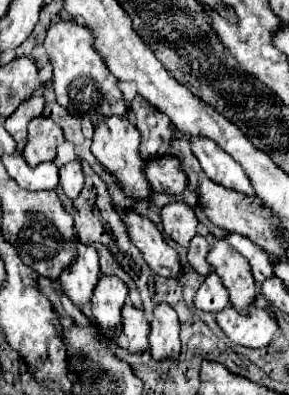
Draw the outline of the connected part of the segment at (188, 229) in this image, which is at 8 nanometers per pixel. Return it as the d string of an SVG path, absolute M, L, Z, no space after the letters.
M170 202L162 208L162 226L164 232L178 242L180 246L188 246L188 242L196 236L198 218L194 216L194 210L184 202Z

